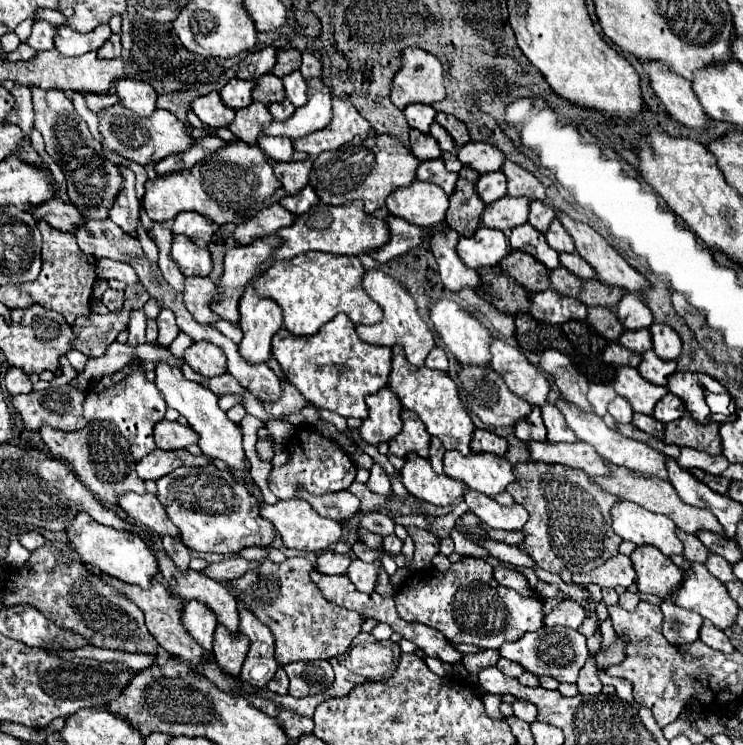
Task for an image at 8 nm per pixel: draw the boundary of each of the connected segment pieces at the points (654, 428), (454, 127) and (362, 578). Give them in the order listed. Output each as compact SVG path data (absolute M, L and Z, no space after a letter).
M634 414L632 424L634 424L636 428L640 428L640 430L644 430L644 432L656 436L656 438L660 438L660 440L664 438L664 424L658 422L654 416L648 416L648 414Z
M438 112L438 114L436 114L436 122L442 124L442 126L450 132L450 136L454 138L454 142L456 142L458 146L464 146L466 142L470 142L470 134L468 134L466 124L464 124L462 120L458 120L456 116L450 116L450 114L444 114L444 112Z
M354 560L350 564L350 568L346 570L346 576L350 578L350 582L360 590L360 592L372 592L374 590L374 582L376 582L376 566L374 564L366 564L362 560Z

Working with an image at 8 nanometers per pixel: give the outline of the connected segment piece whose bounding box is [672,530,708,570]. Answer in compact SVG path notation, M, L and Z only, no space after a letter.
M676 530L676 536L684 544L684 552L680 556L672 556L672 558L674 558L674 562L678 562L678 566L682 570L688 570L692 562L700 562L700 564L706 562L708 550L706 550L706 546L702 546L702 542L696 538L696 534L688 534L688 532Z

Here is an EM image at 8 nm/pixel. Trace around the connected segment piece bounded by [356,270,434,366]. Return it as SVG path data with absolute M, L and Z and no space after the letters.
M382 270L366 272L364 280L362 280L362 288L366 290L366 294L376 304L380 304L380 308L384 310L384 318L378 324L372 324L372 326L356 326L356 332L358 332L360 340L364 340L368 344L376 344L376 346L394 346L394 344L398 344L398 346L404 348L404 354L406 354L406 358L412 366L422 366L424 358L434 348L434 336L428 330L426 322L420 318L414 298L400 284L396 284L392 276L384 274Z

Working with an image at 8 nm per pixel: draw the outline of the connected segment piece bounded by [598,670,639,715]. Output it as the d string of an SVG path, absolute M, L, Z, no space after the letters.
M602 670L598 671L598 675L604 685L613 685L615 687L616 693L619 694L619 698L629 702L632 705L634 714L637 715L639 711L639 705L633 698L632 684L626 679L610 677Z

